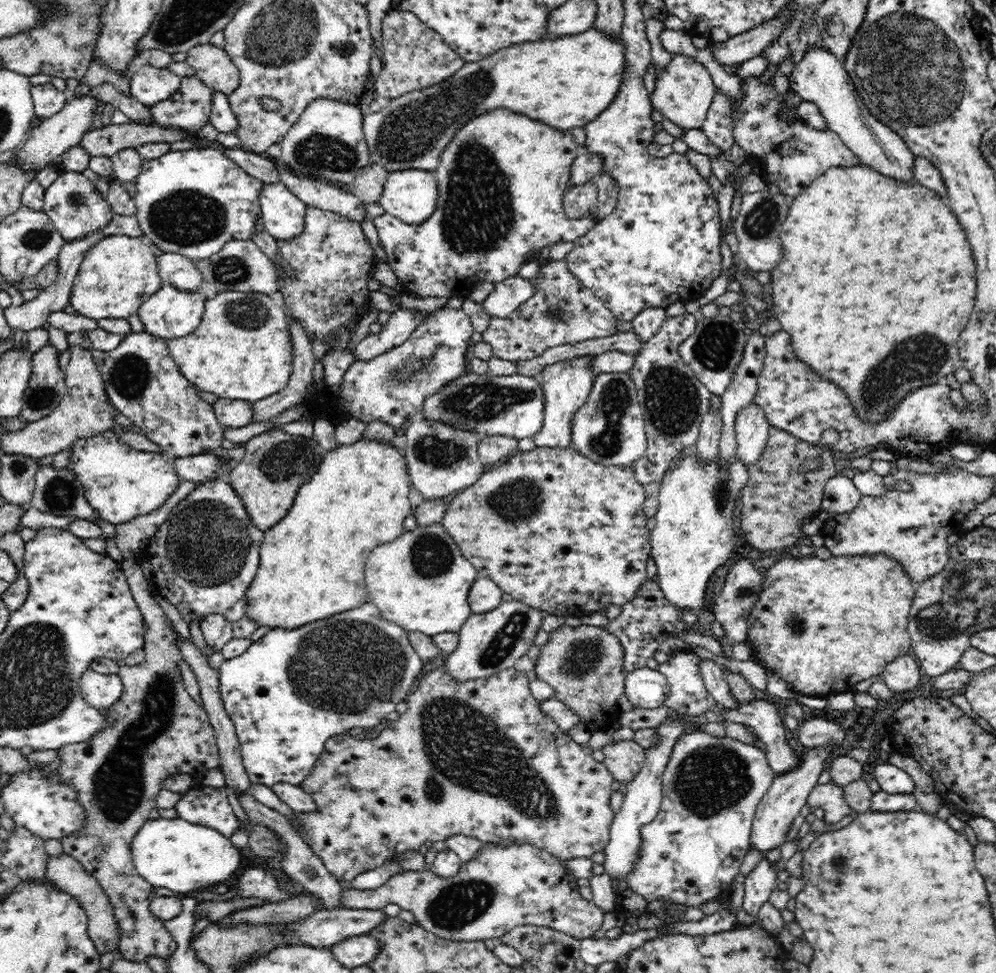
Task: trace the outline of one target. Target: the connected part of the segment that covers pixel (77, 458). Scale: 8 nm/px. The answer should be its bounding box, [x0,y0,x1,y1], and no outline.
[67,430,180,524]

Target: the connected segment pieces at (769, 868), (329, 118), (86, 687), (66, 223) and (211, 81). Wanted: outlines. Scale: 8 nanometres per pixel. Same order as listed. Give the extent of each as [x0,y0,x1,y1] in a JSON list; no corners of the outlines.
[[742,858,776,917],[278,98,370,185],[79,668,123,712],[41,171,113,242],[185,43,240,96]]

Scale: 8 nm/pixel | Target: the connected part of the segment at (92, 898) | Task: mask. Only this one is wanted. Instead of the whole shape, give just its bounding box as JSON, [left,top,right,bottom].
[45,853,119,955]

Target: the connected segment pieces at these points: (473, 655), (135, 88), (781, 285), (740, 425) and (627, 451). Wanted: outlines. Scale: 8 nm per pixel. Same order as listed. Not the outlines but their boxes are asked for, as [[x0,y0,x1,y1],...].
[[442,599,546,681],[129,65,182,107],[770,163,977,422],[735,400,771,466],[571,372,646,466]]

